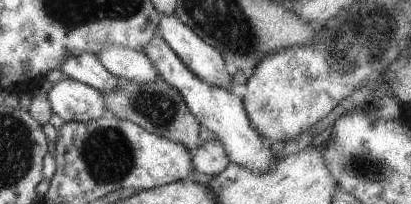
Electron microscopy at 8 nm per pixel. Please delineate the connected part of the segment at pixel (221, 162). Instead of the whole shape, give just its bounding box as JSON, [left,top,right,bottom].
[191,139,229,177]

